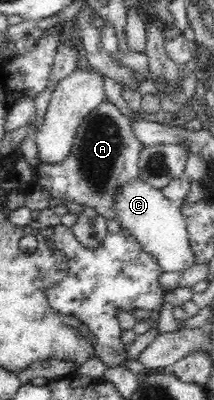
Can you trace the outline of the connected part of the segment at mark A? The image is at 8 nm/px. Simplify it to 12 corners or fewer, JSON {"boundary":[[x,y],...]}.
{"boundary":[[102,101],[76,127],[70,155],[40,163],[54,201],[116,219],[120,185],[139,177],[143,143]]}

